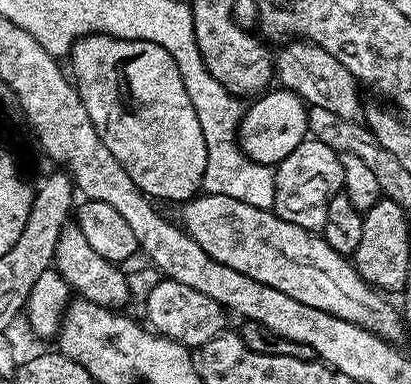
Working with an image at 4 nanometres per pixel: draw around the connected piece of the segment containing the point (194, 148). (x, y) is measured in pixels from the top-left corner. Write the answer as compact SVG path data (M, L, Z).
M88 34L71 47L69 61L75 88L97 136L117 156L139 191L152 200L164 198L174 204L196 197L203 190L207 149L173 56L149 40Z

